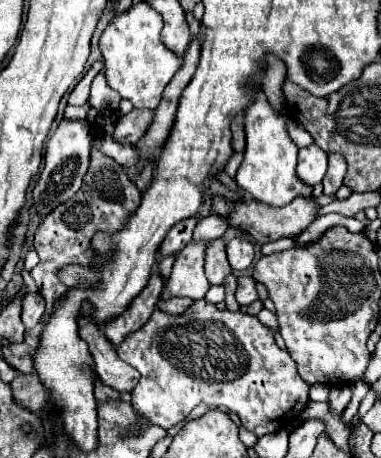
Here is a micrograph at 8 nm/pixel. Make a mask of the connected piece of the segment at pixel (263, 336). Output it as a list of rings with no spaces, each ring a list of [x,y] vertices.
[[[204,299],[194,301],[194,305],[188,307],[182,315],[168,315],[156,309],[142,329],[126,335],[126,339],[118,345],[118,355],[140,373],[140,379],[130,395],[134,413],[146,419],[146,425],[154,423],[170,429],[184,421],[194,407],[204,403],[208,407],[222,405],[228,411],[234,411],[248,431],[254,435],[266,435],[294,423],[308,405],[310,385],[300,379],[296,361],[290,357],[290,353],[276,345],[272,331],[264,327],[254,315],[240,311],[232,313],[226,309],[218,311]]]

